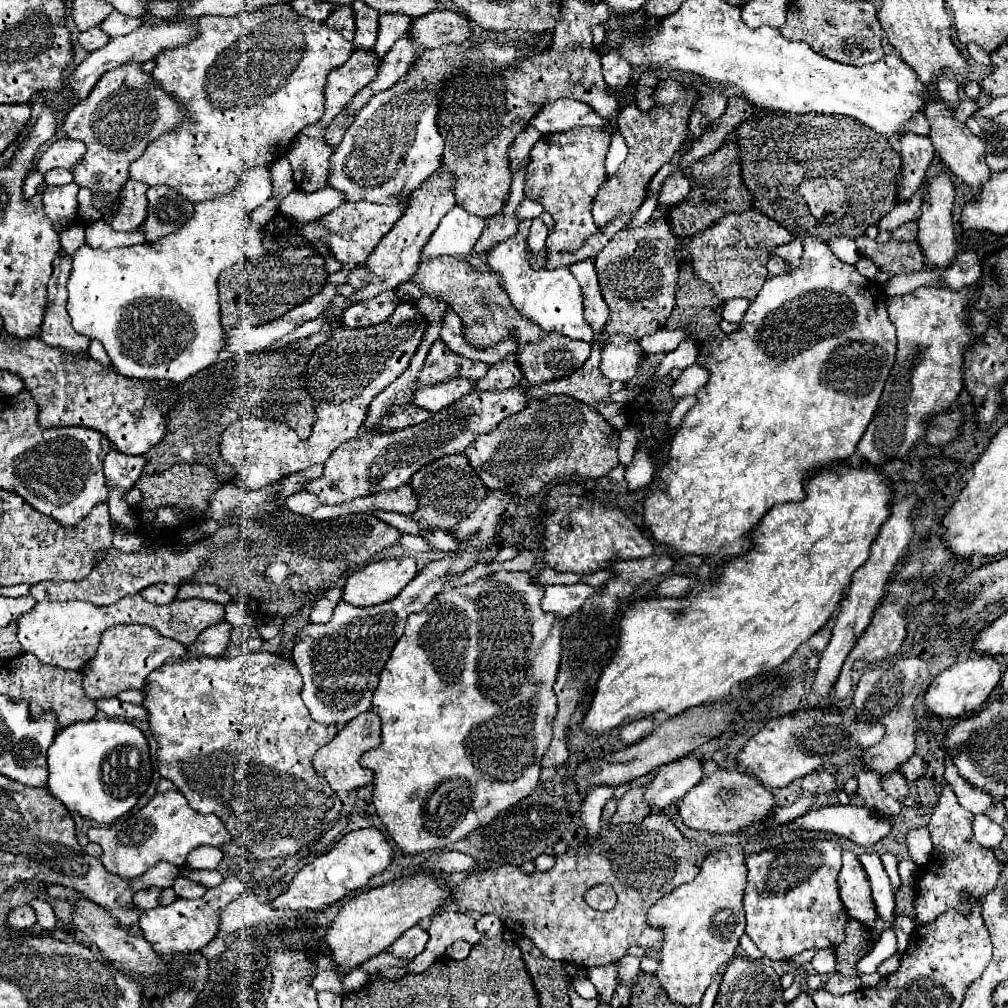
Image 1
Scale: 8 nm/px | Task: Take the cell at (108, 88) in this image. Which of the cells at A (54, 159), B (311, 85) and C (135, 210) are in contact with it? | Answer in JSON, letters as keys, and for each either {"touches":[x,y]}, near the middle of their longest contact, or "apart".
{"A":{"touches":[82,143]},"B":{"touches":[167,131]},"C":{"touches":[120,200]}}

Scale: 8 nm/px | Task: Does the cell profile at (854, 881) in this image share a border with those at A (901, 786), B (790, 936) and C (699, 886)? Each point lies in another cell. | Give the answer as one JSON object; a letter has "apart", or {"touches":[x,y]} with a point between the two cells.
{"A":"apart","B":{"touches":[838,887]},"C":"apart"}

